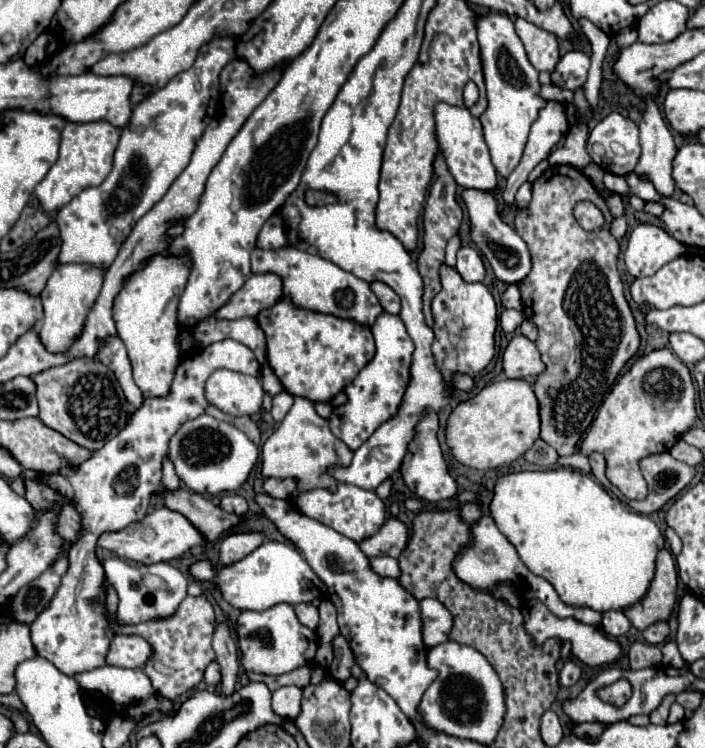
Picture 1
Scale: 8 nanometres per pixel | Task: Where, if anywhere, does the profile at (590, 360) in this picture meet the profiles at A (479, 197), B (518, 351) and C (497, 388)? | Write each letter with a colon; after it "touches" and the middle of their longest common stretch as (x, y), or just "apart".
A: touches (528, 251)
B: touches (542, 361)
C: touches (538, 410)

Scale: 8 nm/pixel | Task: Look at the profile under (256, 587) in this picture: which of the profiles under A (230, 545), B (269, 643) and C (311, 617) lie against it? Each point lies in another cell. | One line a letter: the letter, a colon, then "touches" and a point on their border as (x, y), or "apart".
A: touches (243, 557)
B: touches (268, 608)
C: touches (301, 602)

